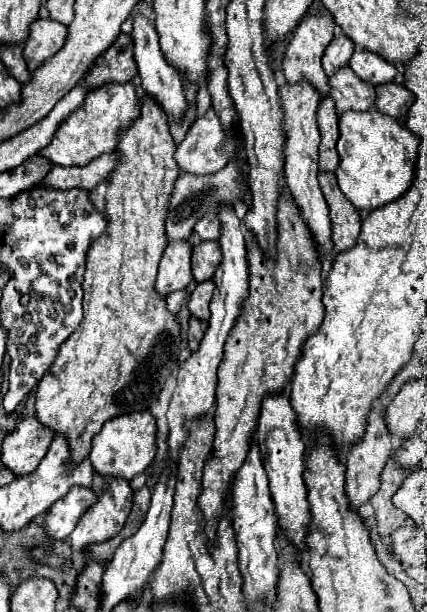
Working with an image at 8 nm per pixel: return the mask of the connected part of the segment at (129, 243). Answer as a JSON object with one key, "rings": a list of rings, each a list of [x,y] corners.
{"rings":[[[142,97],[142,115],[120,135],[118,153],[122,159],[112,177],[90,191],[96,207],[108,215],[110,227],[102,237],[92,241],[88,249],[84,275],[84,319],[80,329],[76,329],[60,347],[60,357],[56,357],[52,373],[46,375],[36,389],[36,417],[56,433],[66,435],[74,461],[82,461],[90,455],[90,441],[96,433],[100,433],[108,419],[134,411],[146,411],[158,401],[166,379],[178,363],[182,345],[182,327],[178,317],[168,311],[166,297],[156,291],[158,263],[168,245],[164,215],[168,213],[168,197],[172,195],[180,167],[174,159],[176,143],[168,131],[168,115],[150,97]]]}

